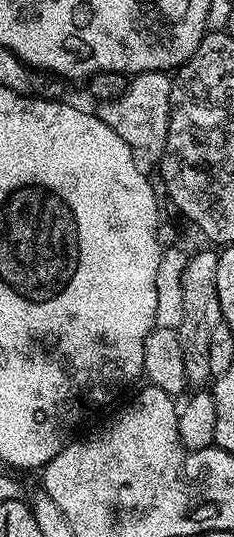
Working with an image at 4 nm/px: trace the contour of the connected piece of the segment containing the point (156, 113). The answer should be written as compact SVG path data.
M153 70L136 74L127 81L126 91L120 100L103 102L97 107L96 113L101 122L108 124L108 128L112 128L112 132L116 132L116 136L128 144L134 159L143 168L157 167L166 150L173 87L174 83L167 71Z

